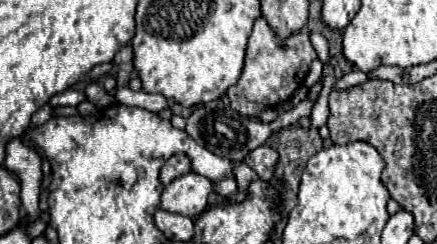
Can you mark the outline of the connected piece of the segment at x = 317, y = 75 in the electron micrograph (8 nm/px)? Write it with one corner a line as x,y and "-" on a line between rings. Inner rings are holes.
315,59
315,61
311,63
309,73
307,73
307,79
305,79
305,85
307,85
307,87
313,87
313,85
321,79
321,69
323,69
321,61
319,61
319,59

